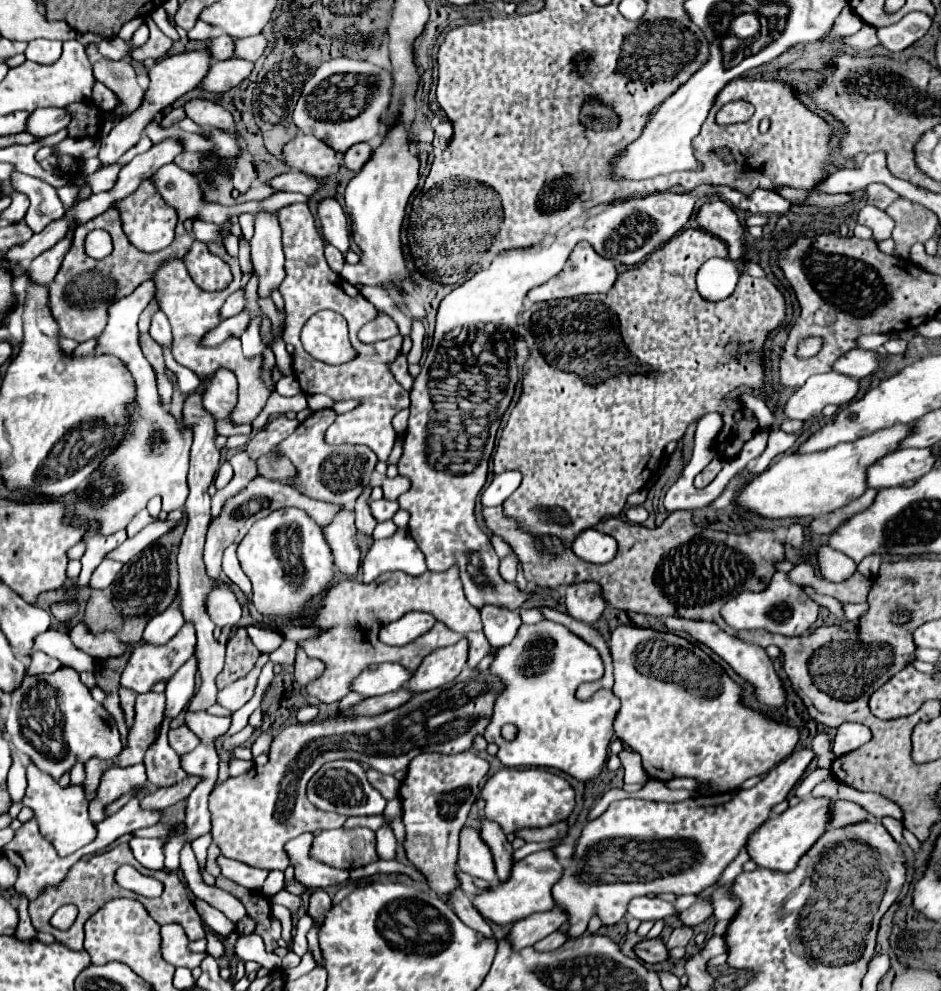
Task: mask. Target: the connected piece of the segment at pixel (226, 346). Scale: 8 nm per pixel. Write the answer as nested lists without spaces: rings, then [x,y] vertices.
[[[210,242],[207,243],[208,249],[219,257],[223,258],[231,270],[233,270],[233,282],[227,290],[223,292],[205,292],[201,290],[193,280],[191,276],[187,274],[187,268],[183,262],[179,262],[179,258],[175,258],[175,262],[163,262],[163,270],[159,270],[159,274],[155,274],[153,284],[155,284],[155,300],[161,308],[161,312],[169,318],[169,324],[173,328],[173,342],[171,342],[171,354],[175,358],[175,362],[179,362],[181,366],[193,370],[199,378],[211,378],[211,374],[217,370],[217,368],[227,368],[231,370],[235,376],[237,376],[237,382],[239,382],[239,402],[231,414],[231,420],[237,422],[237,424],[245,424],[245,422],[253,422],[257,418],[257,414],[263,410],[267,398],[269,398],[269,390],[263,386],[261,378],[259,378],[259,370],[261,370],[261,358],[255,356],[255,358],[245,358],[243,352],[241,352],[241,342],[231,338],[231,340],[225,340],[223,344],[215,346],[215,348],[203,348],[199,346],[199,340],[201,336],[215,328],[221,318],[219,318],[219,308],[223,306],[225,298],[229,294],[233,294],[237,290],[237,284],[241,284],[241,270],[239,270],[239,264],[237,260],[229,258],[225,247],[222,242]]]

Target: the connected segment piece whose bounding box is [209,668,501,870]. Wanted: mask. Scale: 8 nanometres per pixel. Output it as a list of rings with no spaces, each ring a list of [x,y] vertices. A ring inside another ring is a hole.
[[[465,668],[453,682],[415,694],[403,706],[389,710],[379,716],[361,716],[361,718],[331,718],[329,722],[311,722],[311,724],[297,724],[287,726],[279,734],[275,734],[271,744],[271,758],[265,766],[253,766],[249,772],[227,778],[225,784],[217,786],[209,798],[209,812],[211,812],[211,836],[213,842],[221,848],[221,852],[233,860],[245,862],[255,868],[267,870],[285,870],[289,866],[289,856],[285,854],[283,846],[303,834],[303,832],[317,832],[329,828],[341,828],[345,816],[323,812],[315,808],[305,796],[305,782],[325,764],[325,760],[339,760],[351,758],[359,762],[367,760],[395,760],[395,758],[415,758],[421,752],[439,752],[439,754],[459,754],[471,748],[471,738],[475,734],[483,734],[485,726],[489,724],[491,710],[495,696],[501,690],[501,682],[491,674],[479,674],[475,668]]]

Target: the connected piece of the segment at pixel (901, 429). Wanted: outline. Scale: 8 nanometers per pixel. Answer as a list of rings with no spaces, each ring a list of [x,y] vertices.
[[[893,426],[887,430],[879,430],[871,436],[837,444],[835,448],[815,452],[815,454],[791,454],[783,456],[775,464],[771,464],[765,472],[757,474],[749,480],[735,498],[737,508],[757,514],[761,518],[801,518],[801,516],[823,516],[829,512],[847,506],[855,498],[859,498],[865,486],[865,470],[869,464],[879,460],[881,456],[895,450],[895,446],[905,438],[909,426]]]

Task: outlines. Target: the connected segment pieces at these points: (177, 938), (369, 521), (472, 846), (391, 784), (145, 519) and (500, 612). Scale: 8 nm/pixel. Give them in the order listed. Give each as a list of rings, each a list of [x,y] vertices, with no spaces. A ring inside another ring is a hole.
[[[167,924],[161,926],[161,954],[163,960],[169,962],[171,966],[185,966],[185,968],[195,968],[200,966],[205,954],[193,954],[187,948],[187,936],[179,924]]]
[[[367,488],[359,500],[355,502],[355,528],[357,532],[365,534],[365,536],[373,536],[373,530],[377,526],[375,518],[371,516],[371,510],[369,510],[369,494],[371,494],[371,488]]]
[[[463,828],[461,836],[459,836],[459,860],[457,866],[475,876],[475,878],[483,878],[487,882],[493,882],[495,876],[495,866],[493,866],[493,858],[489,848],[485,846],[485,842],[479,836],[477,828]]]
[[[367,770],[367,778],[369,778],[371,786],[377,788],[387,800],[399,798],[399,786],[401,786],[401,782],[395,780],[393,776],[385,776],[385,774],[377,772],[377,770]]]
[[[146,508],[141,510],[129,524],[127,524],[127,536],[135,536],[141,528],[144,528],[149,523],[152,523],[154,518],[151,517]]]
[[[497,606],[481,608],[481,620],[483,620],[483,632],[493,648],[509,644],[515,638],[517,628],[521,626],[517,610],[505,610]]]

